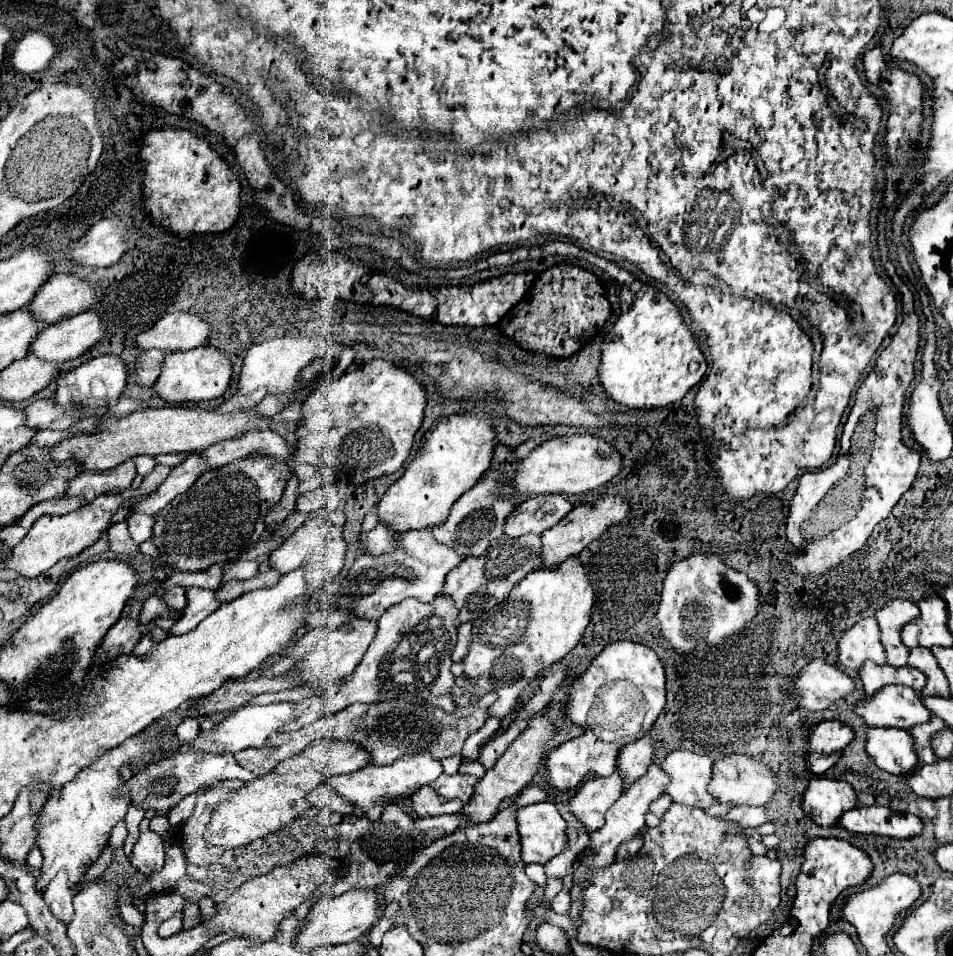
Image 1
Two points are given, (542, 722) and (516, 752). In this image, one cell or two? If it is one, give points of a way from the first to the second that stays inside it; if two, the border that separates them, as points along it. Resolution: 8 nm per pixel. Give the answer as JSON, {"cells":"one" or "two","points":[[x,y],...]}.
{"cells":"one","points":[[533,741]]}

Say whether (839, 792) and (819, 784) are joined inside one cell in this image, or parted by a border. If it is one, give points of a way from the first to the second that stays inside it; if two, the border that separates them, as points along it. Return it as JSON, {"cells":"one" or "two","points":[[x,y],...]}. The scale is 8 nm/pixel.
{"cells":"one","points":[[838,795]]}

